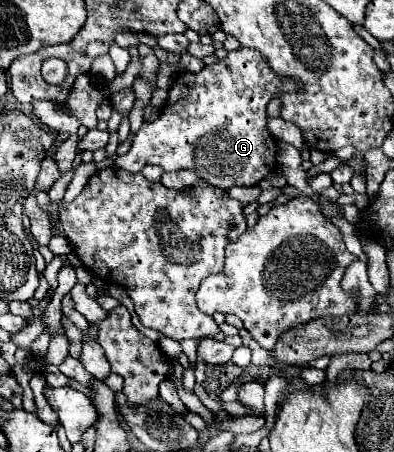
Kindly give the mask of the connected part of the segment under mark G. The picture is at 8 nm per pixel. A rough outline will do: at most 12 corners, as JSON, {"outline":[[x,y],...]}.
{"outline":[[247,47],[179,73],[115,165],[221,189],[277,167],[279,79]]}

